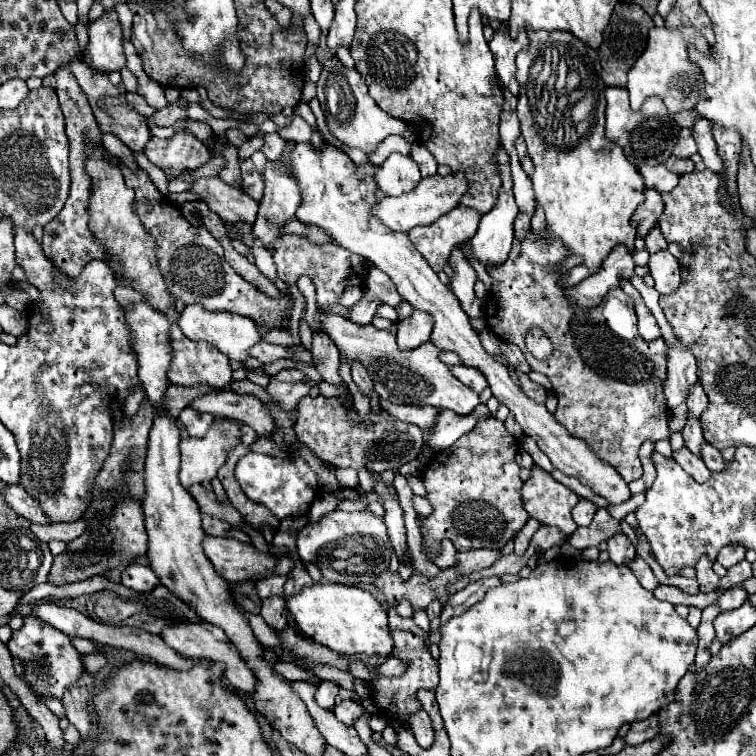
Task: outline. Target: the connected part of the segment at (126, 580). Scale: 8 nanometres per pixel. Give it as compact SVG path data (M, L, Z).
M134 562L122 570L120 582L126 588L132 588L136 592L150 592L152 588L156 588L156 584L160 584L158 576L152 572L150 566L142 566L142 564L134 564Z

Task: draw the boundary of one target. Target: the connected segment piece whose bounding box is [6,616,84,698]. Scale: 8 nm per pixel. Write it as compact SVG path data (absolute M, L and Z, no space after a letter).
M34 616L24 618L24 626L20 630L14 630L10 642L6 644L10 654L20 658L24 662L24 680L30 684L34 694L54 694L62 698L64 688L70 688L80 674L84 672L80 654L70 644L70 638L58 632L56 628L50 628L50 624L44 624L36 620Z

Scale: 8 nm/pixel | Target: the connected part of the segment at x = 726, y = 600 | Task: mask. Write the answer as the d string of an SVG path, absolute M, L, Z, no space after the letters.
M736 584L734 588L726 590L726 592L718 598L718 604L720 604L722 610L734 610L734 608L742 606L742 604L746 602L746 598L748 598L748 592L744 590L744 586L742 586L742 584Z

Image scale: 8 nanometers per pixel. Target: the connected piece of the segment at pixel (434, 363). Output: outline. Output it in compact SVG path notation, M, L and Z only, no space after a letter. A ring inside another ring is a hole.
M301 276L296 285L308 302L306 320L312 332L324 330L334 340L338 350L348 356L350 362L354 358L360 360L368 368L374 388L382 400L388 400L392 404L420 404L420 406L428 404L436 408L450 408L458 414L468 414L480 404L478 394L466 388L464 384L460 384L460 380L452 376L450 368L440 362L440 354L444 350L436 348L432 342L426 342L420 348L402 352L396 346L396 324L388 330L378 330L372 324L360 326L360 324L352 324L352 320L346 320L342 316L318 312L315 286L310 278Z

